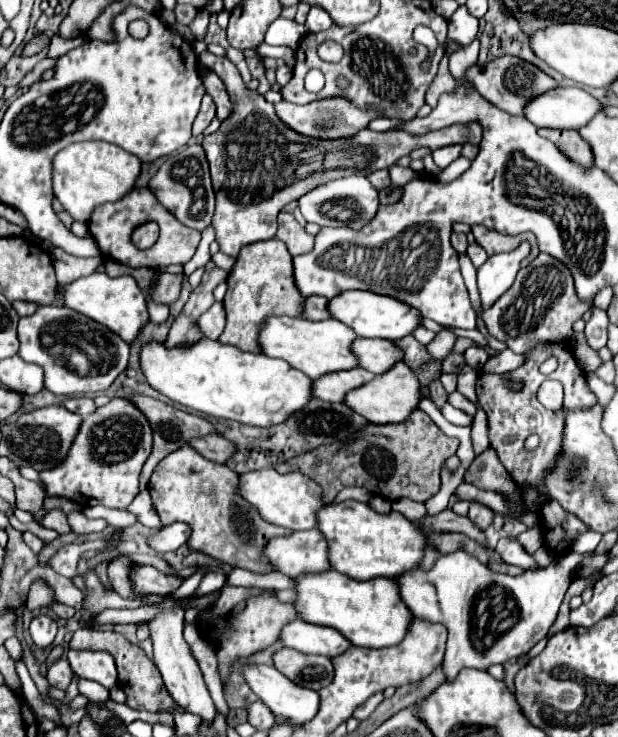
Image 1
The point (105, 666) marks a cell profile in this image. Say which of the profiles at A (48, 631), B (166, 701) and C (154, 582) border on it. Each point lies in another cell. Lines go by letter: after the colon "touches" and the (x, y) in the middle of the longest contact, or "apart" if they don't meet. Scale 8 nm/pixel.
A: apart
B: touches (102, 651)
C: apart

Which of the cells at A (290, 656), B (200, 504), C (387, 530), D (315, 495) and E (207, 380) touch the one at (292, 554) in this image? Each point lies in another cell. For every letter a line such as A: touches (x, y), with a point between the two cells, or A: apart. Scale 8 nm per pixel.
A: apart
B: touches (268, 543)
C: touches (327, 546)
D: touches (304, 529)
E: apart

